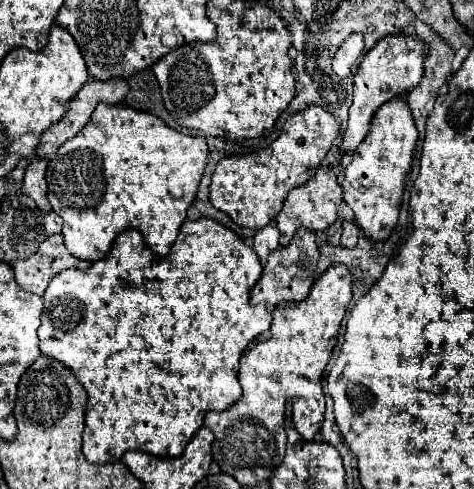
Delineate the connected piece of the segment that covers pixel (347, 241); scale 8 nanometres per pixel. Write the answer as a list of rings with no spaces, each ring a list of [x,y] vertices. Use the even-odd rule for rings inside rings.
[[[343,220],[343,234],[341,234],[341,246],[345,248],[355,248],[359,238],[359,228],[355,226],[353,220]]]

